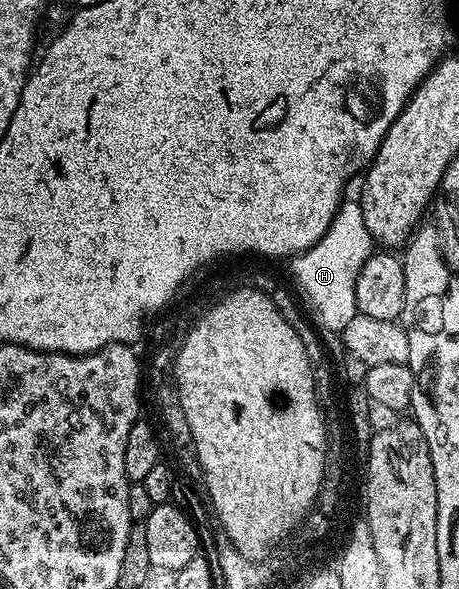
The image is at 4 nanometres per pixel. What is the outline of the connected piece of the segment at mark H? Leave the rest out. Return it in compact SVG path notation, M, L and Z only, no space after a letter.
M347 199L342 202L328 232L320 241L304 254L292 258L291 273L302 295L300 298L320 330L340 333L351 318L359 313L355 301L355 281L358 280L359 271L373 254L374 247L374 241L367 232L360 202Z

